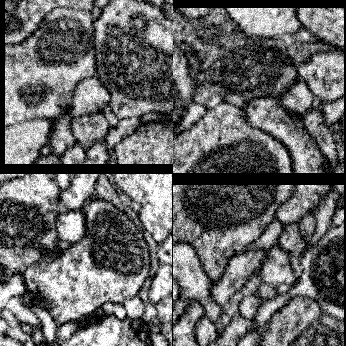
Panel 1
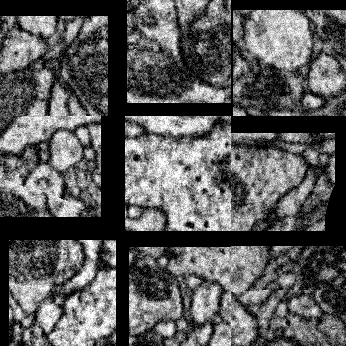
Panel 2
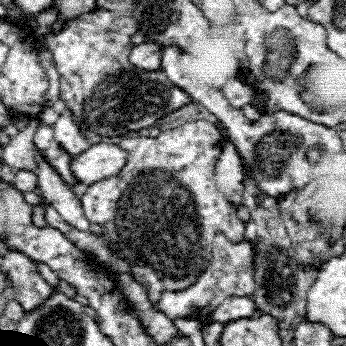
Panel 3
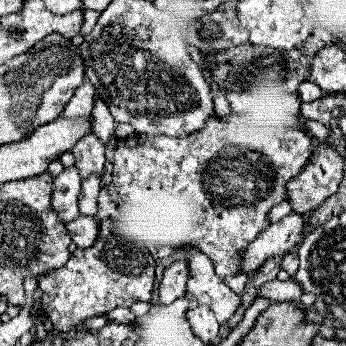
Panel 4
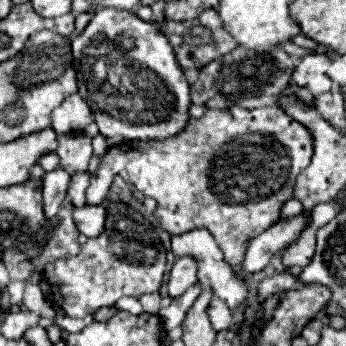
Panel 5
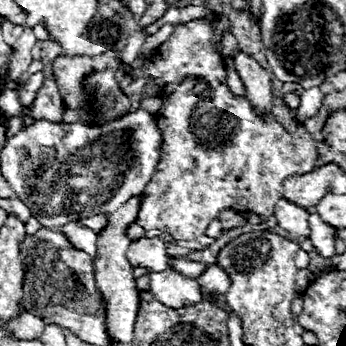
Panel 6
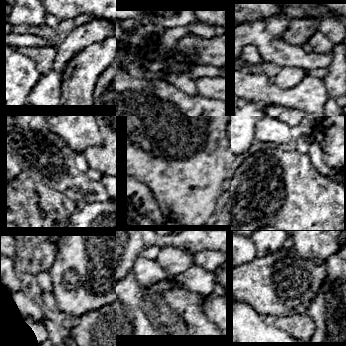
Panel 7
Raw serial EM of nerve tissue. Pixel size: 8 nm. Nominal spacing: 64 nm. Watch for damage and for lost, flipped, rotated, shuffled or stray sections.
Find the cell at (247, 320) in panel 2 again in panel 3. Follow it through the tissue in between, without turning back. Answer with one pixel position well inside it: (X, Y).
(101, 159)

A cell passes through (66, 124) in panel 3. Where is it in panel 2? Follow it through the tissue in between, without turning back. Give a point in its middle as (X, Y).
(205, 300)

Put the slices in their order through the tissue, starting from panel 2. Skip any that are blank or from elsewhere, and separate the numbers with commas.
2, 6, 4, 5, 1, 7, 3

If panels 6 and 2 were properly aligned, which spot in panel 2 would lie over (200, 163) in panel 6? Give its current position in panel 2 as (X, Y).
(191, 176)

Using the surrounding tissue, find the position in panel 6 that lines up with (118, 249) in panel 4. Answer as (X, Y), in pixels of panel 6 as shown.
(237, 259)

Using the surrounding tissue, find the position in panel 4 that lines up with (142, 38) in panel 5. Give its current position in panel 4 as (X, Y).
(155, 30)

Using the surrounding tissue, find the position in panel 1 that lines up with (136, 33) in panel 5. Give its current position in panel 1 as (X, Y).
(153, 15)

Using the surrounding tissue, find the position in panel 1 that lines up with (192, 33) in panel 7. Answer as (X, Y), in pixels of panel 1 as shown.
(291, 279)

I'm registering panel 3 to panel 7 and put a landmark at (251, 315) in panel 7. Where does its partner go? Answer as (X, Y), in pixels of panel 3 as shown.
(205, 11)

